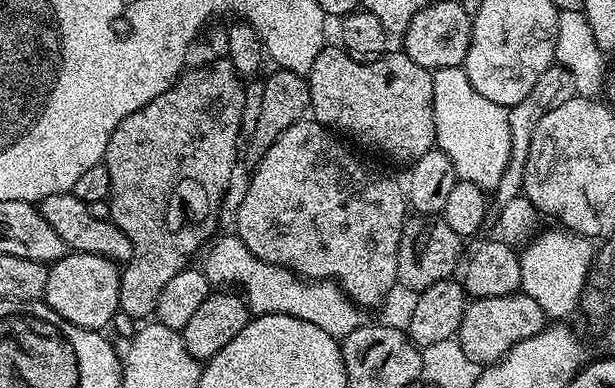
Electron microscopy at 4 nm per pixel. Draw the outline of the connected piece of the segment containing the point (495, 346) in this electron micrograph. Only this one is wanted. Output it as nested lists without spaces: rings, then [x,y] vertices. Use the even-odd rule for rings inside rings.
[[[523,293],[482,297],[469,302],[462,313],[462,325],[455,337],[459,339],[466,357],[479,363],[481,368],[486,368],[503,359],[520,341],[526,341],[526,337],[534,337],[545,325],[546,316],[533,297]]]

